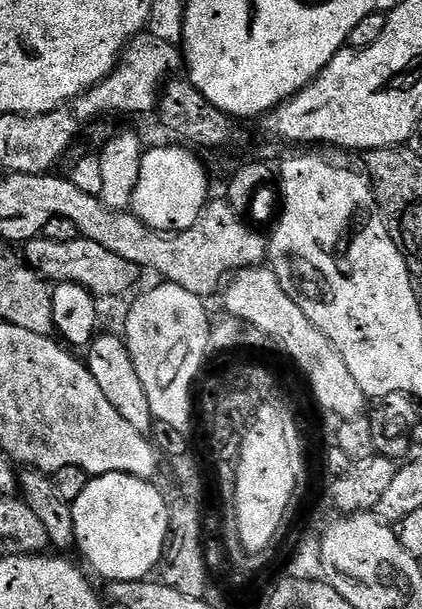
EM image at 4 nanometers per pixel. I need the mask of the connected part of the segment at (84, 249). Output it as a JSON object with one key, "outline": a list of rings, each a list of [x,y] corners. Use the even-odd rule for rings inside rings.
{"outline":[[[41,236],[25,243],[24,261],[36,273],[50,284],[61,284],[71,282],[77,286],[82,286],[95,299],[118,298],[121,294],[126,294],[138,282],[140,268],[124,256],[116,256],[116,252],[108,252],[108,248],[100,248],[92,240],[79,237],[76,240],[68,240],[68,244],[60,244],[58,240],[48,240]]]}

